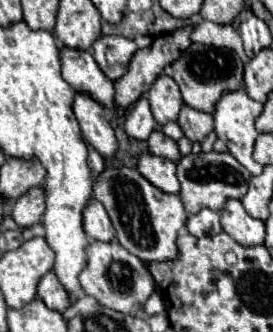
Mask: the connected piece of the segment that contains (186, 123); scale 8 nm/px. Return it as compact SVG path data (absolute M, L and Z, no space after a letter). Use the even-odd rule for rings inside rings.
M183 106L177 124L181 126L183 134L191 142L203 142L209 136L209 132L213 130L213 116L205 114L205 112L199 112L195 108Z

